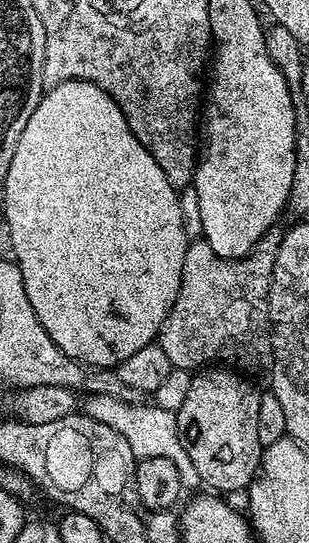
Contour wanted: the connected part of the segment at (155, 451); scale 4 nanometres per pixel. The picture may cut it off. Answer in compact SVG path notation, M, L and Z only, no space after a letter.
M93 394L88 400L88 407L86 407L88 417L114 428L114 432L118 432L126 440L126 444L130 444L132 453L137 459L166 456L166 460L178 464L178 472L182 476L185 491L191 492L195 486L201 485L198 468L194 468L190 456L186 456L186 448L182 448L182 440L178 436L178 424L173 411L155 404L144 406L145 404L124 402L122 399L104 394Z

